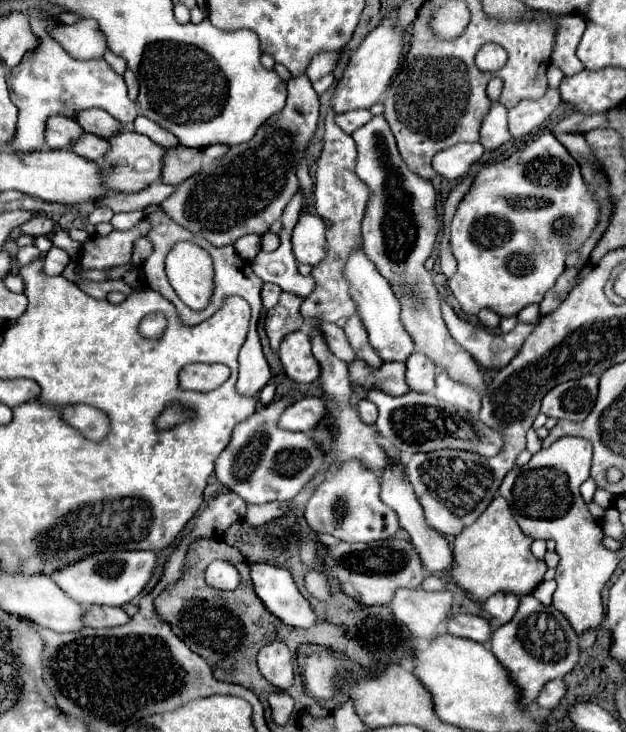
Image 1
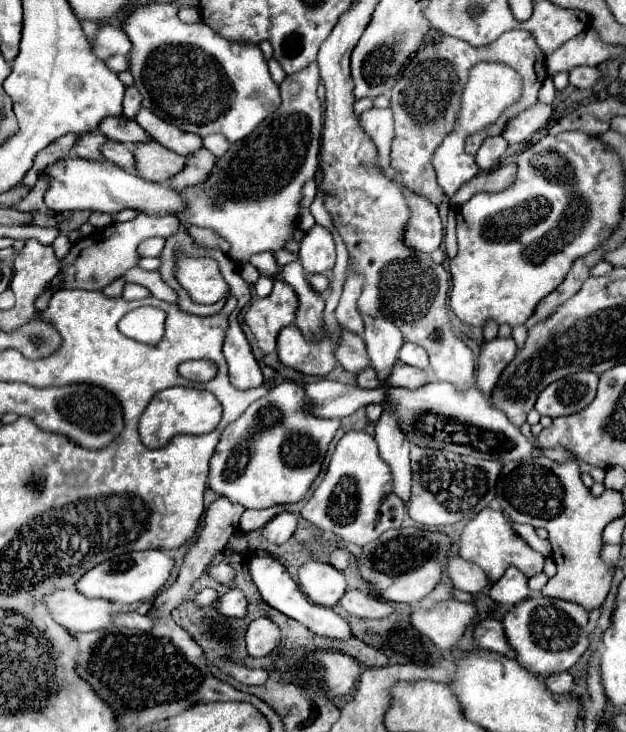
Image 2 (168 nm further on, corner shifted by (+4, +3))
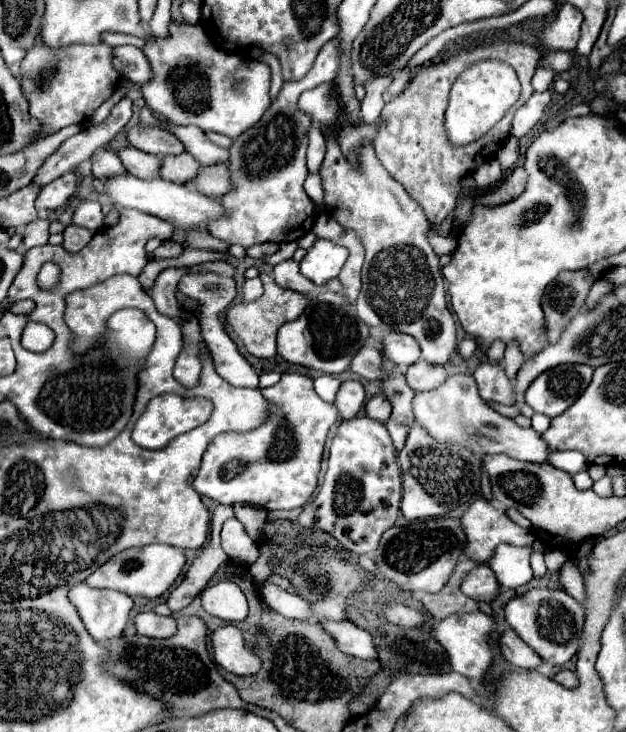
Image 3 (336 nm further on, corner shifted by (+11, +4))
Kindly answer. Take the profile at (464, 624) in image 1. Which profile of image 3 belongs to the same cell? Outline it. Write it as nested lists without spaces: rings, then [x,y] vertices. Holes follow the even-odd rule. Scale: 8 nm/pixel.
[[[505,630],[501,634],[499,652],[517,670],[519,668],[529,670],[529,668],[535,668],[537,664],[541,664],[541,658],[529,646],[525,646],[523,640],[519,636],[515,636],[513,630]]]

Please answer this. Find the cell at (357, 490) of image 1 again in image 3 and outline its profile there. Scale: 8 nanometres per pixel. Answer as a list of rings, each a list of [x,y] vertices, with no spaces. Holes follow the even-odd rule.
[[[351,418],[341,422],[333,442],[327,474],[317,496],[303,508],[297,518],[301,528],[327,532],[343,548],[355,554],[371,554],[377,540],[389,530],[399,514],[401,472],[393,444],[385,426],[377,420]]]

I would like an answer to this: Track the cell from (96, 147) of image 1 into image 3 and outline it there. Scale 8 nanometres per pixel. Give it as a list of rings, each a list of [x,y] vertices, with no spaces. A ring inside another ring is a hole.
[[[119,148],[115,152],[121,160],[121,164],[125,166],[125,170],[137,178],[143,176],[143,180],[149,180],[149,178],[157,178],[157,170],[159,170],[159,156],[153,156],[153,154],[147,154],[147,152],[141,152],[141,150],[135,150],[135,148]]]

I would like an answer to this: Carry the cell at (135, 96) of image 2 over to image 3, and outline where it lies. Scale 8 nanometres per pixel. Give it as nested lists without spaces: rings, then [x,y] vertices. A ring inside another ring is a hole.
[[[125,96],[125,98],[121,98],[119,104],[113,106],[113,110],[111,110],[111,114],[109,114],[109,118],[107,118],[105,122],[101,122],[99,126],[89,126],[89,128],[81,130],[79,134],[67,138],[67,140],[59,146],[59,150],[53,152],[53,154],[45,160],[45,164],[37,170],[37,174],[35,174],[35,178],[33,178],[33,184],[37,184],[39,188],[43,188],[43,186],[47,186],[49,182],[53,182],[55,178],[63,176],[65,172],[71,172],[79,162],[87,160],[97,148],[101,148],[101,146],[105,146],[109,140],[113,140],[113,138],[127,126],[127,122],[131,120],[131,114],[133,114],[133,110],[131,110],[131,98]]]

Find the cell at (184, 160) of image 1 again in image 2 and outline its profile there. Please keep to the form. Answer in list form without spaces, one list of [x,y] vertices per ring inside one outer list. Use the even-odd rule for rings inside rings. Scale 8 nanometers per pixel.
[[[200,149],[198,153],[188,157],[184,171],[178,173],[176,177],[172,177],[170,185],[176,191],[184,191],[192,185],[200,185],[200,181],[206,181],[208,173],[212,173],[214,165],[216,165],[216,157],[208,149]]]

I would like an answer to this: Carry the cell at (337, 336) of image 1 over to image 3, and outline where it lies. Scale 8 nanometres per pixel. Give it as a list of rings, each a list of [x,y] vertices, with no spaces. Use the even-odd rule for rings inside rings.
[[[361,346],[349,368],[365,380],[381,380],[381,354],[371,346]]]

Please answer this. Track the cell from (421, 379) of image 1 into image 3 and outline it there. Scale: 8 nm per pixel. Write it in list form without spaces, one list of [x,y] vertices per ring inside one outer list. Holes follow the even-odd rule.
[[[391,332],[387,336],[383,336],[383,348],[385,354],[389,356],[389,360],[393,360],[397,366],[409,366],[415,364],[421,358],[421,350],[417,340],[409,338],[407,334],[397,334]]]

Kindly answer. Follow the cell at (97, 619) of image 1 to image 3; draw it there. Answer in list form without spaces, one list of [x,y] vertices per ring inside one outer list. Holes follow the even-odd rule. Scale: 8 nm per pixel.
[[[149,610],[135,616],[135,628],[139,634],[149,638],[167,638],[175,632],[175,620],[169,616],[157,616]]]

